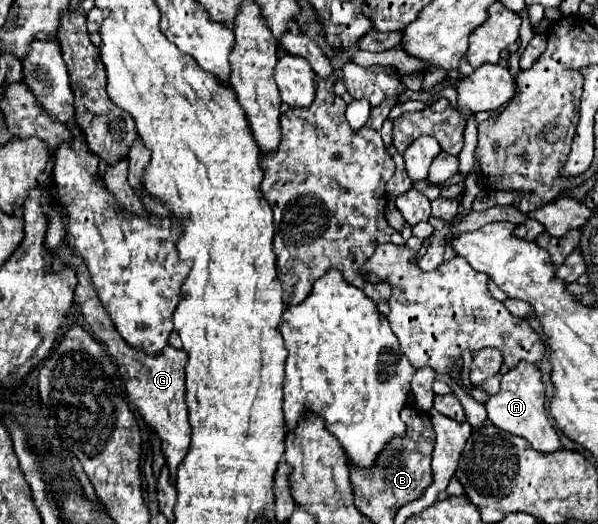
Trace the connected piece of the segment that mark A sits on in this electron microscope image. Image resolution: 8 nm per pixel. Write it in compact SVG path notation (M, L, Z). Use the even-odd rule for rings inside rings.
M520 361L516 367L512 367L506 375L502 375L502 383L500 383L500 391L496 395L492 395L486 403L486 413L488 419L518 437L524 437L530 441L530 445L540 451L540 453L552 453L560 447L560 439L556 429L552 427L546 409L544 409L544 387L540 381L540 371L536 365Z

